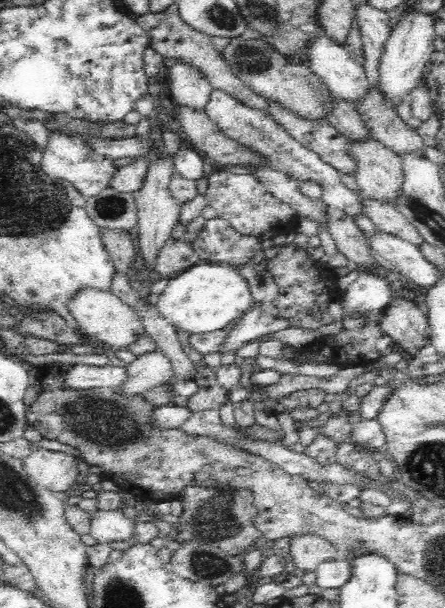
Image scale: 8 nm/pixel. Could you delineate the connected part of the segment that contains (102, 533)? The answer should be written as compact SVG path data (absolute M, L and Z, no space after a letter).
M122 508L92 513L89 534L97 544L111 544L132 537L134 522L123 515Z

